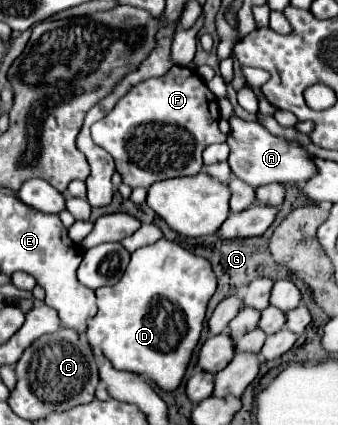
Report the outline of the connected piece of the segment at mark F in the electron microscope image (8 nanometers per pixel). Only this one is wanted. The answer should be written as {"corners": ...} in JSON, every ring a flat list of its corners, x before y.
{"corners":[[174,65,166,75,148,79,126,97,96,125,92,139,116,161,116,171,126,185,150,187,156,181,198,175,202,171,202,151,212,143,224,143,226,135,218,129,218,101,194,69]]}

